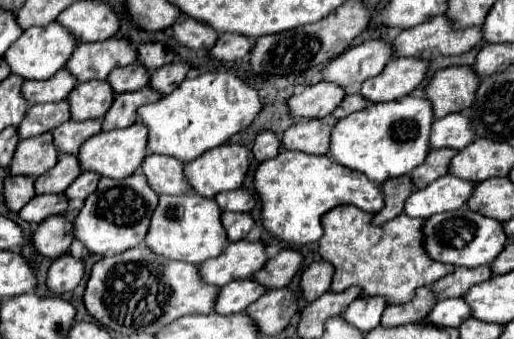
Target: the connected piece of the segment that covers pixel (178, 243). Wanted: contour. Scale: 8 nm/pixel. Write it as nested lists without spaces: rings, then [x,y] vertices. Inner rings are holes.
[[[184,193],[184,195],[160,195],[160,205],[156,207],[150,229],[146,235],[146,245],[166,257],[166,259],[194,259],[194,265],[204,263],[206,259],[218,257],[228,243],[226,231],[222,229],[220,221],[222,211],[214,199],[206,199],[198,193]]]

